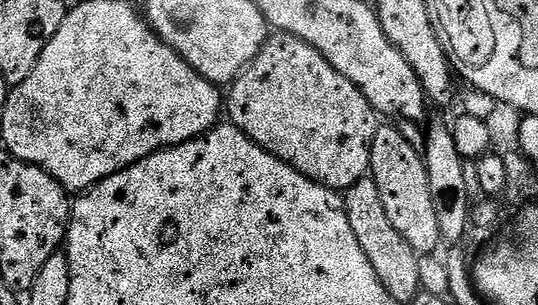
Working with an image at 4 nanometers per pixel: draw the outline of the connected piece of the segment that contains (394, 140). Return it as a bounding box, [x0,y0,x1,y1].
[370,126,442,253]

